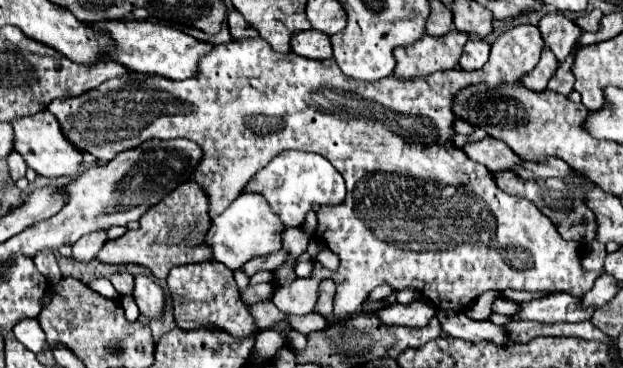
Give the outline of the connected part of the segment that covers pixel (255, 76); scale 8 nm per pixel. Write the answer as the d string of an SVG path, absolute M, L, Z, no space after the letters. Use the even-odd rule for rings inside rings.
M522 24L500 34L492 44L490 60L474 72L454 68L434 72L428 78L402 80L388 76L368 84L344 76L334 58L310 60L294 52L280 54L262 38L244 38L214 46L198 60L194 78L176 82L164 76L132 72L106 80L82 96L58 98L50 102L48 110L62 126L66 140L100 162L110 162L116 154L150 138L190 138L198 142L212 166L198 166L192 180L206 186L210 218L220 216L242 194L252 176L282 150L316 152L328 158L346 182L346 198L336 206L320 206L314 236L322 238L328 250L340 258L338 270L330 272L338 288L334 300L336 318L352 316L374 286L380 284L390 284L394 290L412 288L422 292L438 310L456 312L486 290L548 290L572 292L582 298L598 278L598 272L580 270L580 244L562 240L554 224L530 200L498 190L490 172L482 164L468 160L450 142L454 134L454 114L450 110L454 94L470 82L496 86L498 82L520 80L538 64L542 48L544 42L538 28Z

